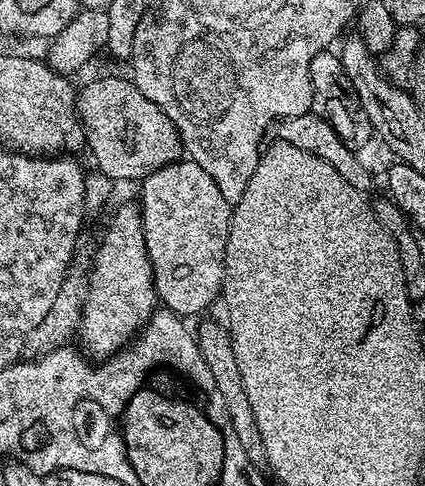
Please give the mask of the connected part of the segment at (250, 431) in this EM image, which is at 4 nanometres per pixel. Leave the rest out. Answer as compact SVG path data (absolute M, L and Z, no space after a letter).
M202 319L203 321L195 328L195 337L197 344L203 354L203 359L215 379L215 386L225 400L229 424L232 426L234 436L236 436L239 445L244 450L255 470L262 470L268 467L266 460L266 448L263 446L263 438L259 433L259 426L255 421L255 414L248 403L247 392L244 391L243 376L240 375L239 364L236 363L233 342L230 340L228 327L221 321Z

